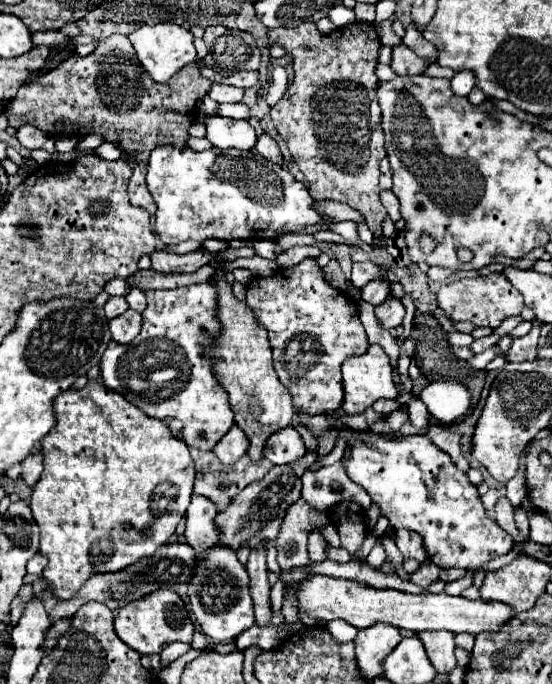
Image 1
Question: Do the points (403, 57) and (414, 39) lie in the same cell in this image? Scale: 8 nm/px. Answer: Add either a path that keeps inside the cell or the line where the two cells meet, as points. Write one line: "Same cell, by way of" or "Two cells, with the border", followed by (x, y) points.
Two cells, with the border (403, 42), (404, 45), (406, 45), (406, 47), (413, 49), (419, 56), (430, 58), (435, 61)

